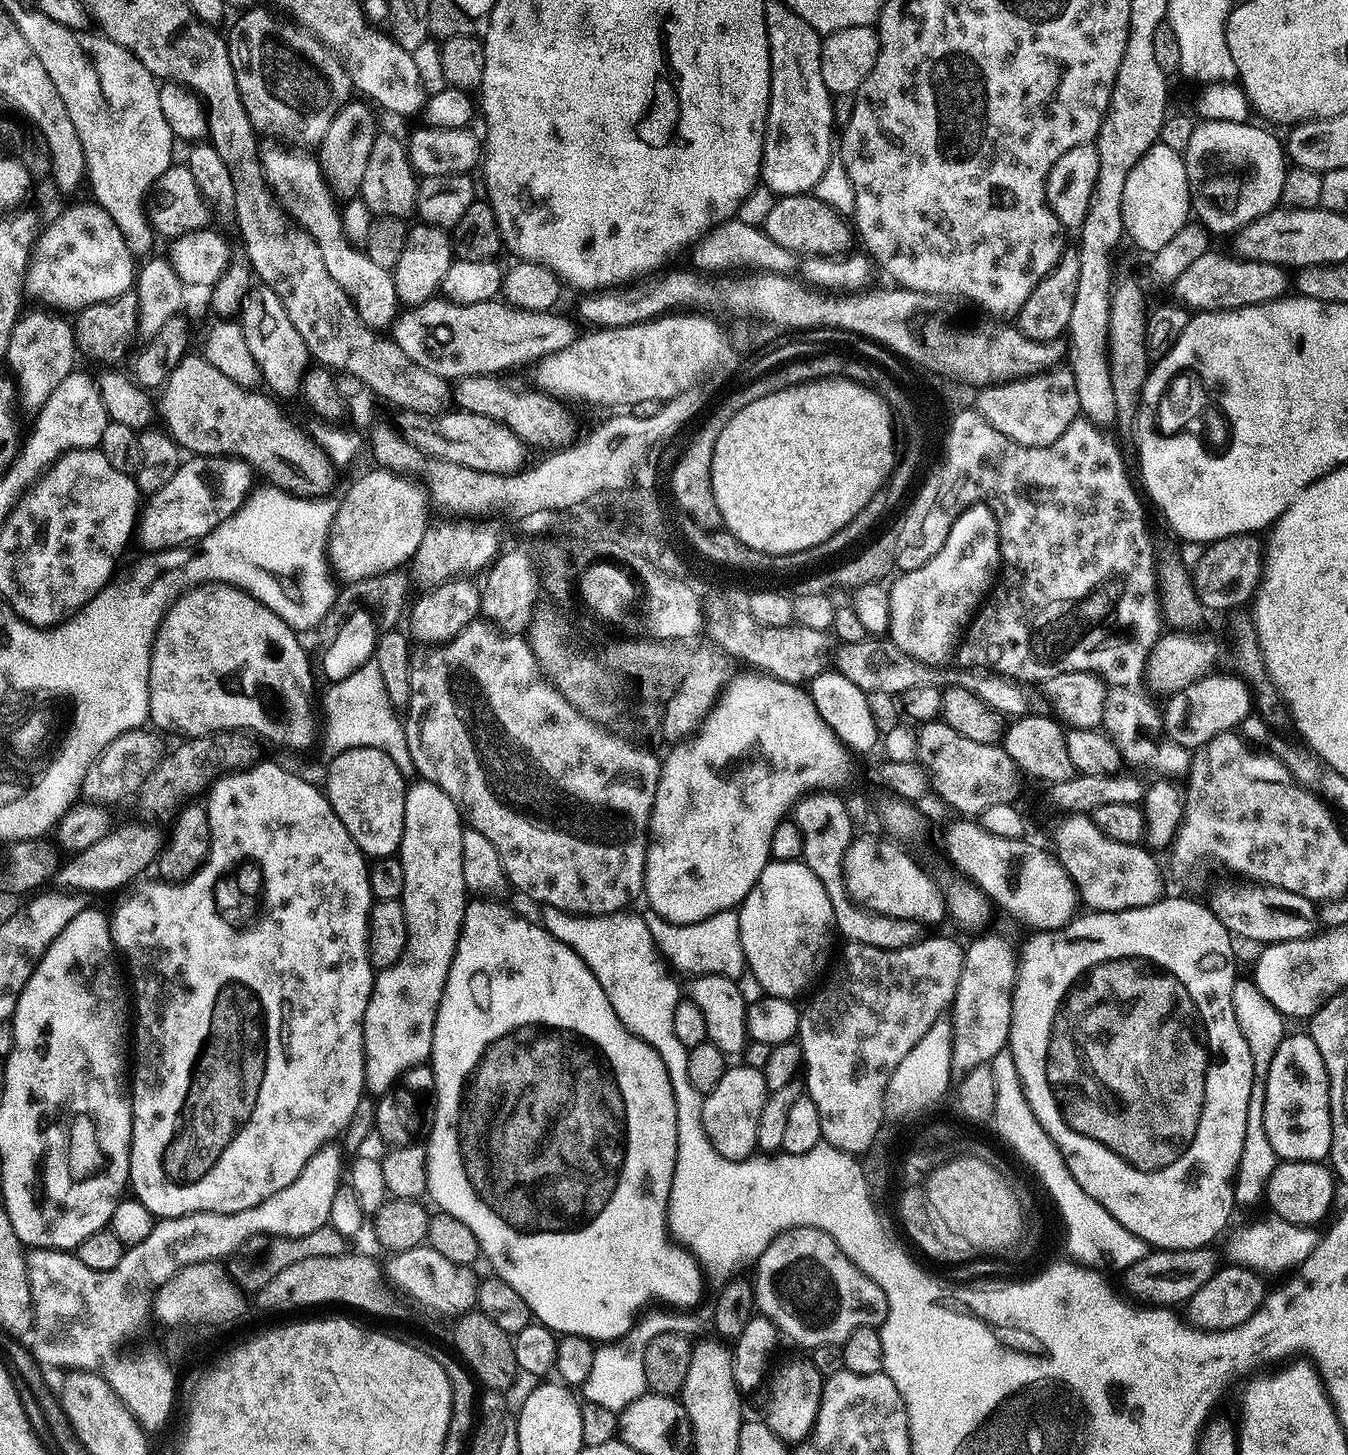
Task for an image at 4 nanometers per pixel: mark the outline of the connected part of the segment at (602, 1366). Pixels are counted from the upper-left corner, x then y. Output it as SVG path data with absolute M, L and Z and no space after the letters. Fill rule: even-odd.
M652 1312L649 1316L641 1315L629 1330L619 1340L609 1340L601 1343L594 1354L594 1366L590 1369L590 1374L583 1382L583 1399L590 1403L597 1403L606 1406L617 1414L630 1402L634 1402L639 1396L645 1395L648 1388L645 1371L643 1369L643 1354L646 1346L655 1335L662 1334L664 1331L684 1332L687 1329L687 1315L671 1316L668 1312Z

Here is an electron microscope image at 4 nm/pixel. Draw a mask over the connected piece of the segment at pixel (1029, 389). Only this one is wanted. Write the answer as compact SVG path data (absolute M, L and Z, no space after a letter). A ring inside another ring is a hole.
M1052 368L1033 373L1030 377L1005 382L1004 398L994 402L1000 418L996 418L991 425L1028 448L1041 448L1057 441L1081 415L1073 373L1066 368L1058 369ZM1006 383L1010 392L1006 390Z

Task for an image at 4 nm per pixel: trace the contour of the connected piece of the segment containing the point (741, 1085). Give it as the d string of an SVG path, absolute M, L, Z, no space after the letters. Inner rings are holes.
M729 1067L722 1074L722 1082L714 1086L704 1097L702 1126L708 1135L708 1141L722 1154L722 1158L731 1160L746 1160L757 1151L759 1118L762 1108L766 1106L769 1096L768 1087L764 1081L764 1073L759 1067L736 1068Z

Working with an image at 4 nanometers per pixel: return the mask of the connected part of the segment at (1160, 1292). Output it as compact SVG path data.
M1205 1246L1190 1250L1150 1250L1142 1258L1138 1258L1134 1266L1123 1269L1123 1291L1133 1301L1143 1302L1148 1306L1187 1305L1190 1297L1198 1294L1198 1290L1202 1290L1202 1286L1206 1286L1206 1282L1210 1282L1210 1278L1216 1273L1218 1261L1214 1249L1215 1247Z

